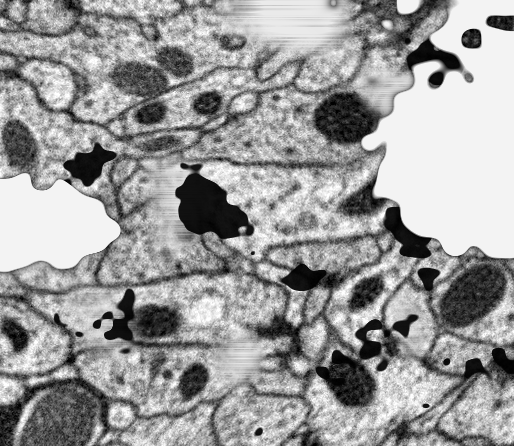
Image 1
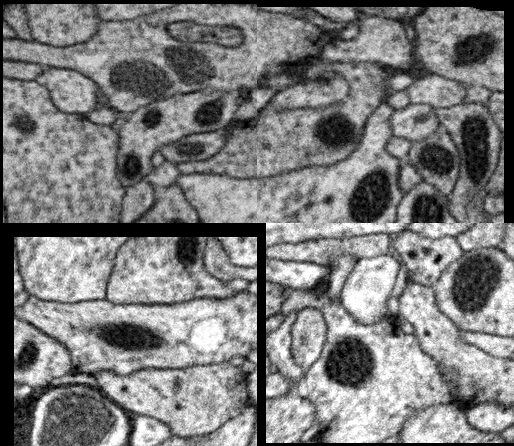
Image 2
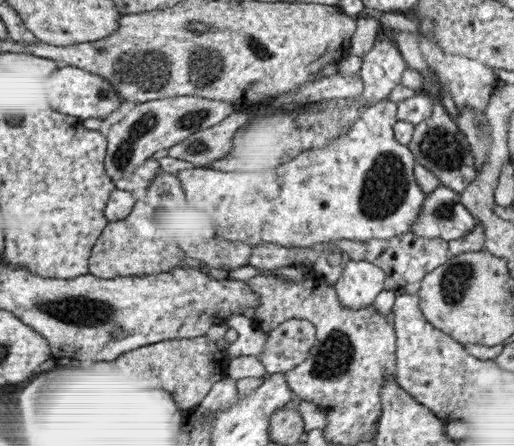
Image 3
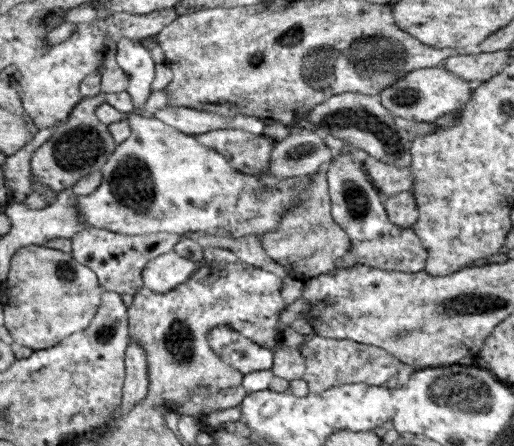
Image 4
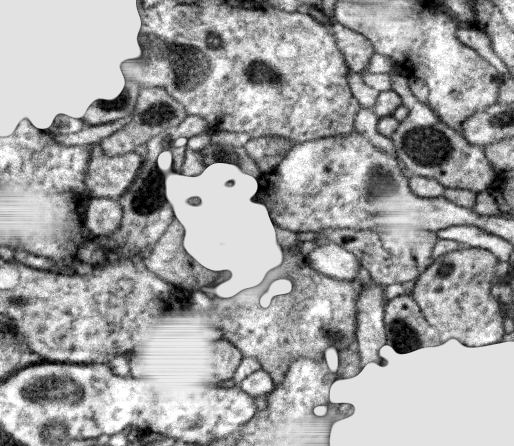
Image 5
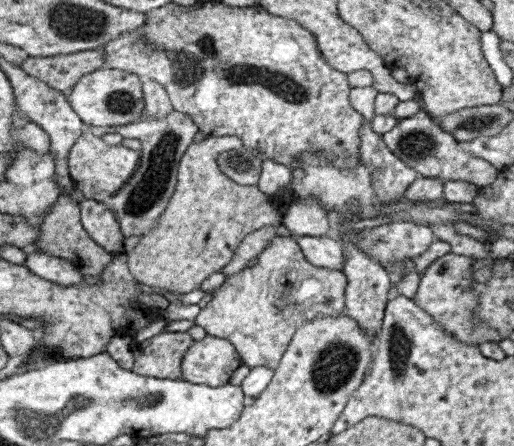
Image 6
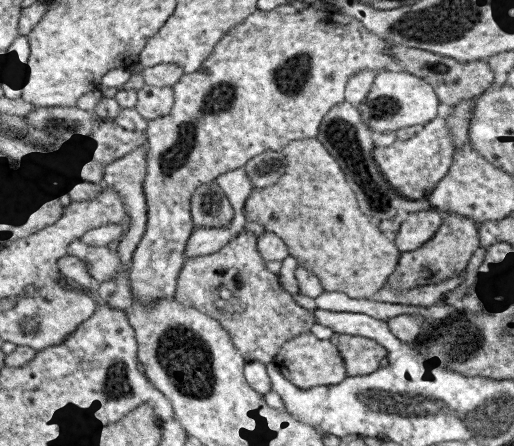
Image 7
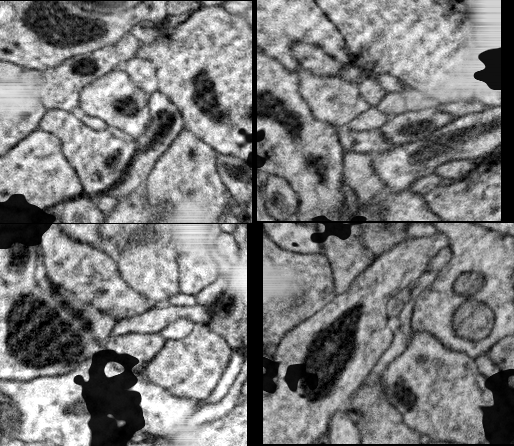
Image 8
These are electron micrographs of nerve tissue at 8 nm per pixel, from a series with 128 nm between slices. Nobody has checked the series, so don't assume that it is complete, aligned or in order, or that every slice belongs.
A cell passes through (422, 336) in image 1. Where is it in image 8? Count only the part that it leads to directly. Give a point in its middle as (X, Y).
(439, 394)

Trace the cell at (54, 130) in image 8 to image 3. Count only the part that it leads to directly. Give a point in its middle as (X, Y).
(138, 182)

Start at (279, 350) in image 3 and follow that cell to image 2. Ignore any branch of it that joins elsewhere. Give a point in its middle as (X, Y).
(308, 331)

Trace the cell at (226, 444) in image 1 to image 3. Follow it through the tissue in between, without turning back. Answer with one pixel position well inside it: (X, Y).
(285, 427)

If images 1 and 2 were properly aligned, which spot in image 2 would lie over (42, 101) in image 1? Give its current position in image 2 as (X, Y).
(56, 104)

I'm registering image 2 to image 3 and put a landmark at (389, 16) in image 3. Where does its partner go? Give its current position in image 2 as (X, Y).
(378, 31)

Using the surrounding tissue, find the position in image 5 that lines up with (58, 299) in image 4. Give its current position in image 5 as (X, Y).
(455, 299)

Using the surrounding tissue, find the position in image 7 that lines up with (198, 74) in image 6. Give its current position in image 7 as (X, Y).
(315, 74)

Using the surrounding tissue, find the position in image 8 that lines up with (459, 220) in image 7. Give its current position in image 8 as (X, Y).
(54, 207)

